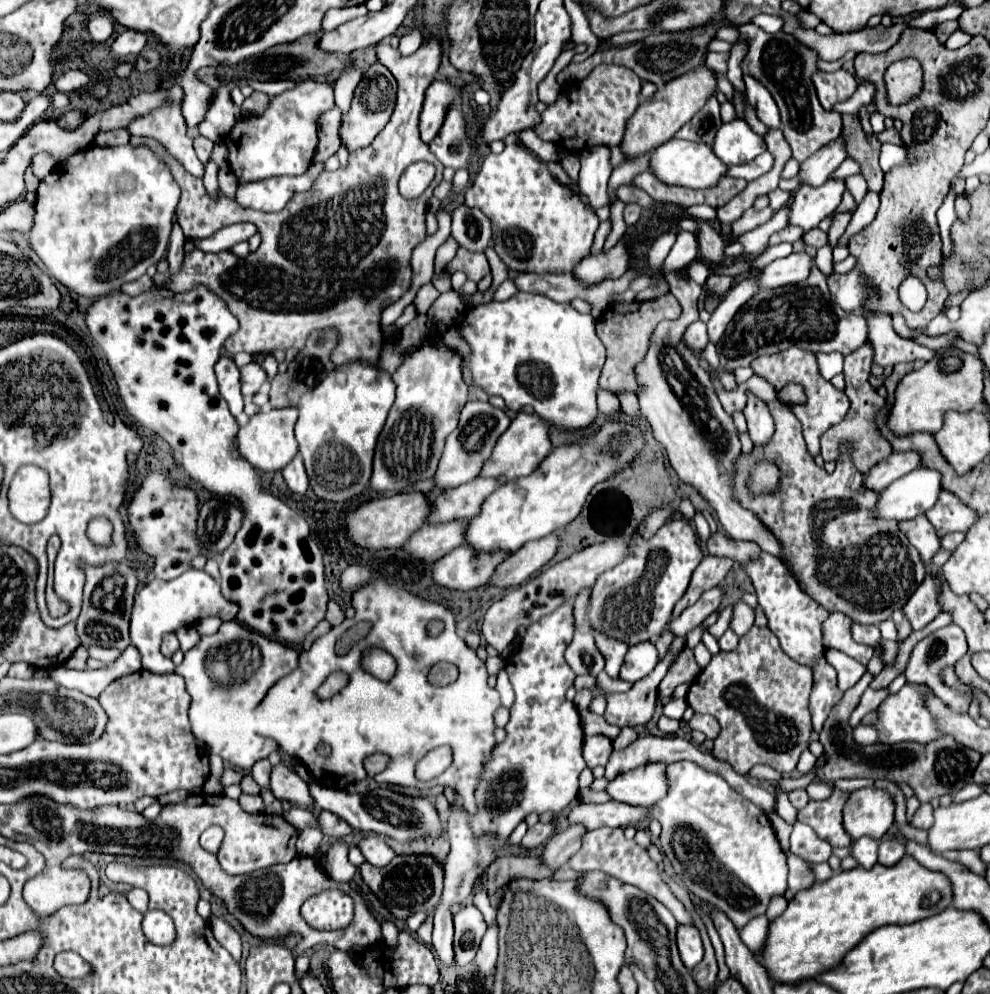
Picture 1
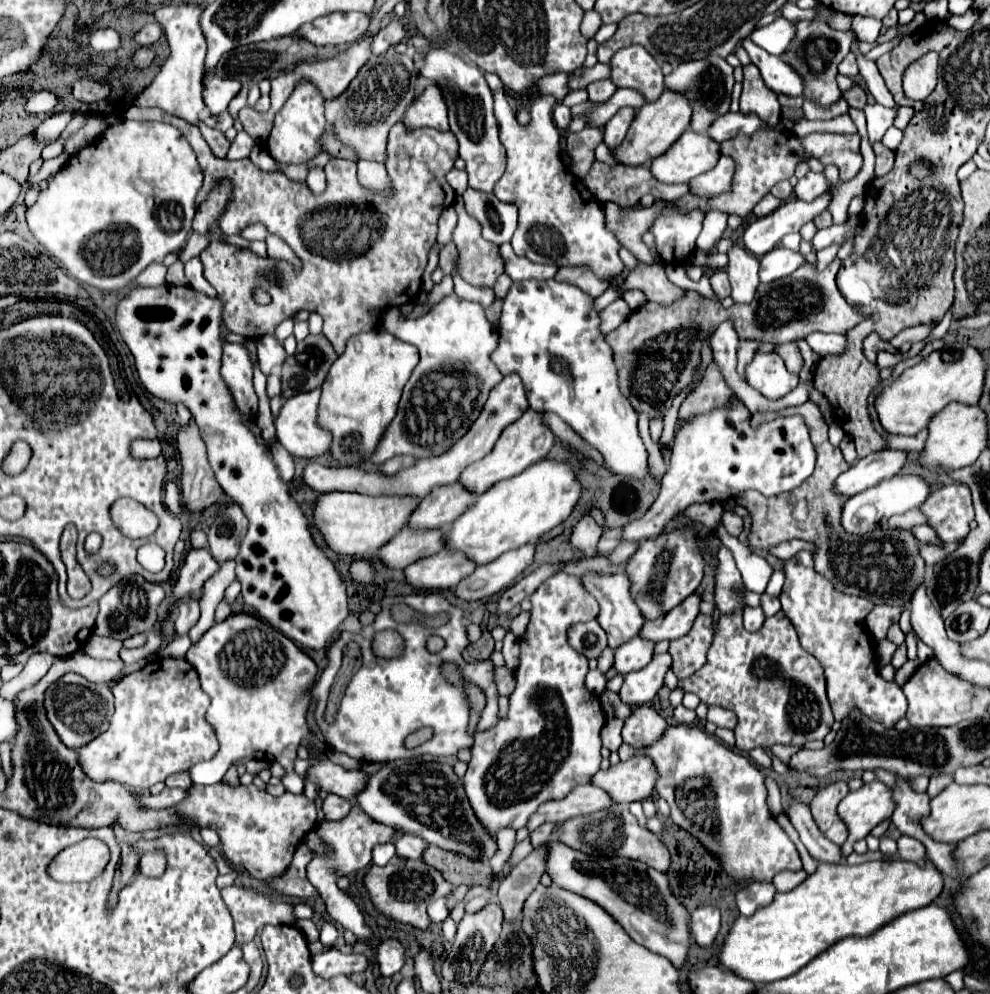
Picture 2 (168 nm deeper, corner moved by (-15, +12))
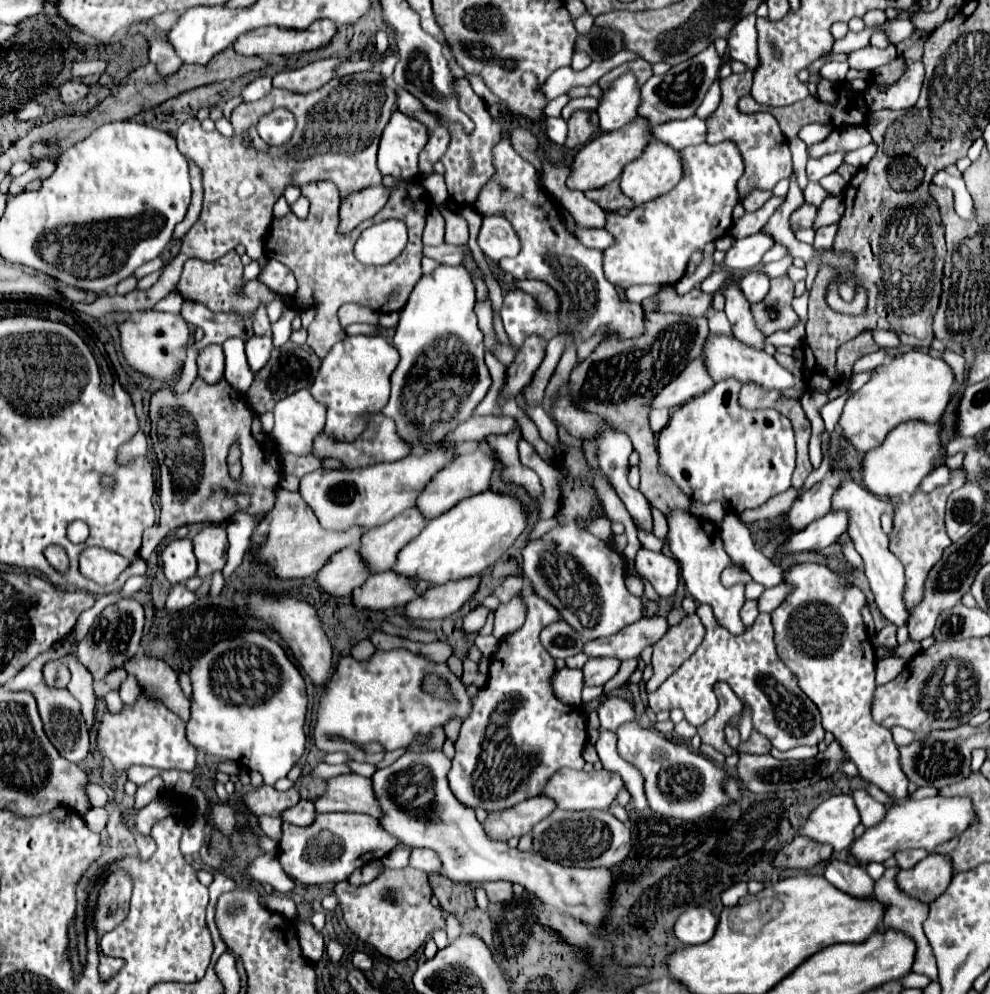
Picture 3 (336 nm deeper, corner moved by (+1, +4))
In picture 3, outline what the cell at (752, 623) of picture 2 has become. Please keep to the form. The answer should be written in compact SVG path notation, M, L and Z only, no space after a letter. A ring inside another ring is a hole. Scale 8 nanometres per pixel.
M752 600L752 602L746 602L746 604L742 606L742 610L740 610L740 618L742 618L744 626L746 626L746 628L748 628L748 626L752 626L752 624L754 624L754 620L756 620L756 616L758 616L756 600Z

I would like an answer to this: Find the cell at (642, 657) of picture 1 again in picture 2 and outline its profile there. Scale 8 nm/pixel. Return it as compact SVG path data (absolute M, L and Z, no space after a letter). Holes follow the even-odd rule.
M636 636L636 638L628 640L628 644L622 644L620 648L616 648L612 668L618 674L628 674L628 672L640 670L652 660L652 654L654 654L654 642Z

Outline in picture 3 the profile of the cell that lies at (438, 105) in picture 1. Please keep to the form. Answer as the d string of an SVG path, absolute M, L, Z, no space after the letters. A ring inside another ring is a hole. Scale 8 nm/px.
M394 110L382 132L378 150L378 168L382 174L410 180L418 172L418 154L430 138L428 128L412 116Z

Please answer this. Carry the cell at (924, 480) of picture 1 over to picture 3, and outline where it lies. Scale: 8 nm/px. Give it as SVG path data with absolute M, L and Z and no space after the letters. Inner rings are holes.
M832 510L820 520L814 520L808 528L790 536L784 544L784 552L808 552L826 548L838 542L838 538L848 532L848 526L850 514L846 510Z

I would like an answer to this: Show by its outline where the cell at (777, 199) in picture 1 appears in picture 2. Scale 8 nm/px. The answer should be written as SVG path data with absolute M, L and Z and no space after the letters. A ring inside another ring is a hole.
M778 182L770 192L772 192L776 198L780 198L782 202L786 202L786 200L792 196L792 186L790 186L790 182Z

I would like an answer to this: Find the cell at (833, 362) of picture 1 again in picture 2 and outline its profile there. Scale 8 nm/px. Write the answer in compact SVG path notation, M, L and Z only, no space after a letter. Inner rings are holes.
M816 332L812 336L806 336L806 342L820 356L840 354L844 350L844 346L846 346L846 338L842 334L822 334L822 332Z

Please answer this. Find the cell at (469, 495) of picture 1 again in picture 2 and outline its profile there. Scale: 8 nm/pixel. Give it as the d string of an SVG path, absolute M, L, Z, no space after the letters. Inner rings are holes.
M456 482L450 486L434 488L426 498L420 500L416 510L410 514L408 528L410 530L428 530L428 528L444 528L460 518L462 512L474 502L474 494L464 492L464 488Z

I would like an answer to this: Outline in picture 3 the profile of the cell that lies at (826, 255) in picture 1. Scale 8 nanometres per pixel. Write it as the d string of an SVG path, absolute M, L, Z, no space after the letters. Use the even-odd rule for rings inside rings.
M808 182L806 190L804 190L804 198L806 198L808 204L812 204L812 206L818 208L828 198L828 192L818 182Z

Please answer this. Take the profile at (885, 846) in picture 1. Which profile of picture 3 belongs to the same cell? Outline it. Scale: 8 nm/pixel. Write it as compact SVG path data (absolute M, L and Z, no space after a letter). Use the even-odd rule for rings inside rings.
M902 850L902 852L894 854L894 858L902 870L914 868L924 856L928 856L928 852L924 852L924 850Z

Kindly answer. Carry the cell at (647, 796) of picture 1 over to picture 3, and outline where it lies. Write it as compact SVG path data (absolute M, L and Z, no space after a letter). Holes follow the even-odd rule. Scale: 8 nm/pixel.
M562 768L550 784L546 784L544 794L556 800L558 808L564 810L608 810L618 792L624 788L624 780L616 772L572 772Z

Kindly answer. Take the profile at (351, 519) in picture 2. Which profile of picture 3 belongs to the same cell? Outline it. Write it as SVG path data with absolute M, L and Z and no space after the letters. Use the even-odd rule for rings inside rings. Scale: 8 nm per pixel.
M276 488L276 504L274 508L266 514L266 518L258 524L252 536L254 552L260 556L260 560L278 576L278 578L306 578L314 576L324 568L324 564L342 548L360 544L364 536L364 528L352 526L348 530L336 532L336 530L326 530L318 522L316 514L304 500L300 498L298 492L288 492L282 488Z

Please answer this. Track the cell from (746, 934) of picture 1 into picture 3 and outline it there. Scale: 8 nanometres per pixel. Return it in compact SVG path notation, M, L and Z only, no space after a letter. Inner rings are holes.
M746 882L734 884L732 888L728 888L728 890L722 894L722 904L724 904L726 908L732 908L732 906L736 906L738 900L740 900L742 896L746 896L746 894L748 894L748 886L746 886Z

